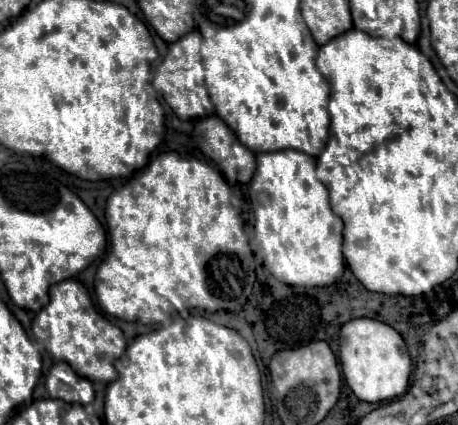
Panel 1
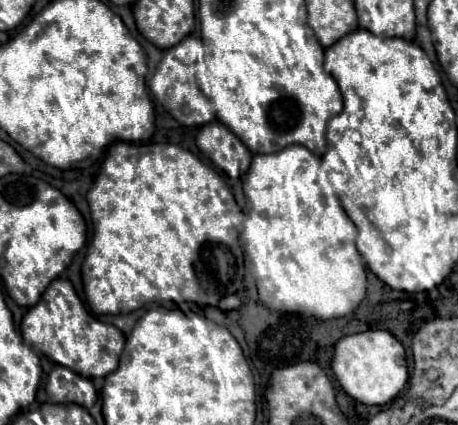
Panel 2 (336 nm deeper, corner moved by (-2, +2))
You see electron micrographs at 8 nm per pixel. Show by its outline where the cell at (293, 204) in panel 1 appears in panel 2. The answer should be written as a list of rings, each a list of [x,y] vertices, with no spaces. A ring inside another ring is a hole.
[[[293,144],[275,154],[255,154],[251,168],[242,177],[242,188],[249,207],[243,222],[243,248],[253,266],[261,302],[273,310],[299,312],[331,320],[351,314],[365,298],[365,264],[355,248],[355,226],[337,200],[337,186],[347,180],[343,162],[323,162],[323,156],[311,154],[305,146]]]

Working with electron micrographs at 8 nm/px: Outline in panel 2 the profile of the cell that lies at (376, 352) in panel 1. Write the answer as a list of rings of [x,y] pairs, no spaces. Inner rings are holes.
[[[367,330],[359,334],[349,334],[335,344],[331,368],[343,390],[363,404],[387,404],[391,402],[407,384],[409,372],[405,362],[403,344],[387,330]]]

